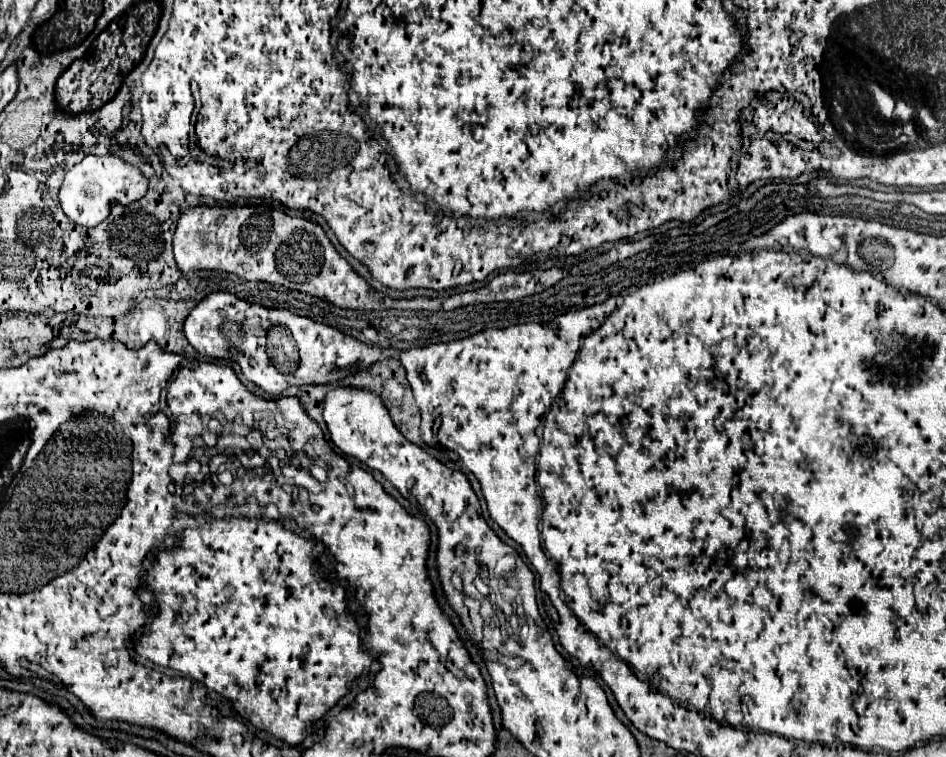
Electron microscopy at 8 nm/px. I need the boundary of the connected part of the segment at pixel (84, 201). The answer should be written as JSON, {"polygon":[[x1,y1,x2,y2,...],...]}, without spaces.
{"polygon":[[90,154,82,162,78,162,74,168,68,170,68,174,64,176,64,182,60,186,60,192,58,192,58,202,64,210,64,214,72,222,86,226,86,228,94,228,110,214,110,208,114,204,128,206,128,204,144,198,146,190,148,190,146,176,142,176,142,172,138,168,134,168,132,164,126,164,126,160,122,160,114,154,106,154,106,156]]}

